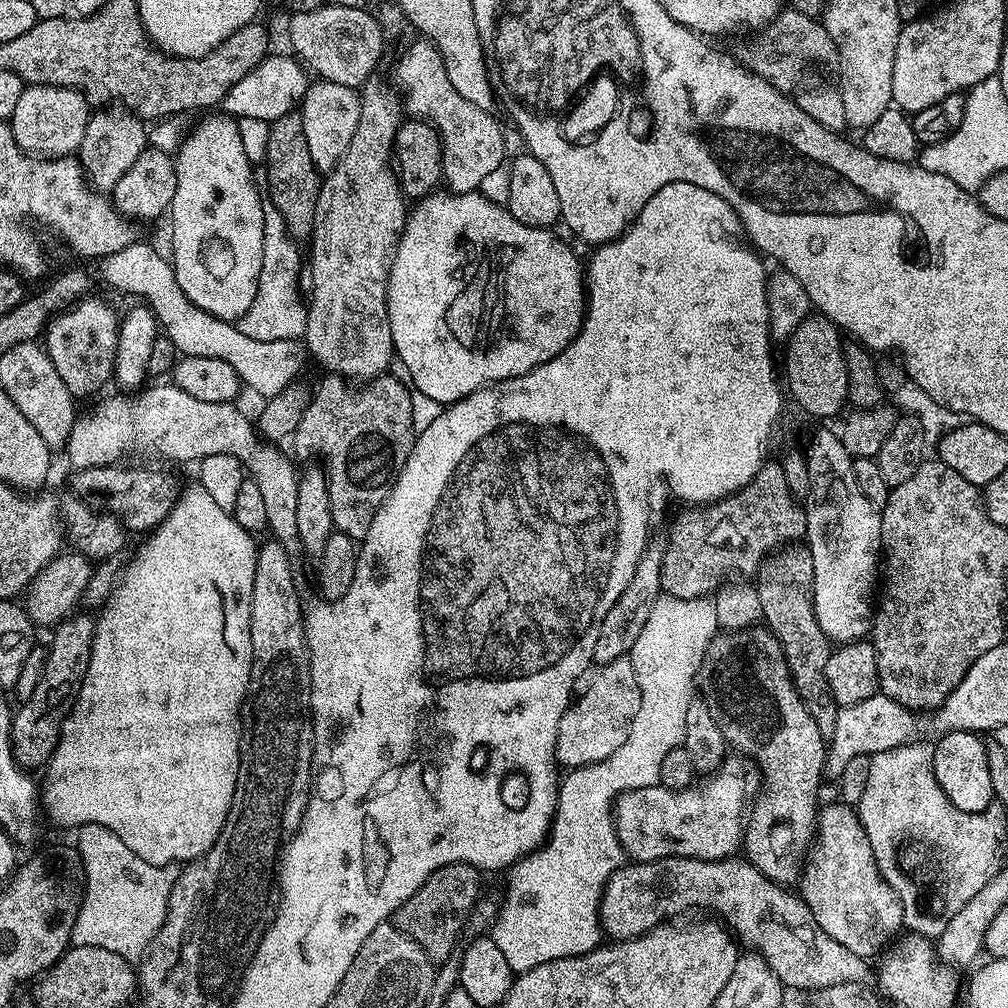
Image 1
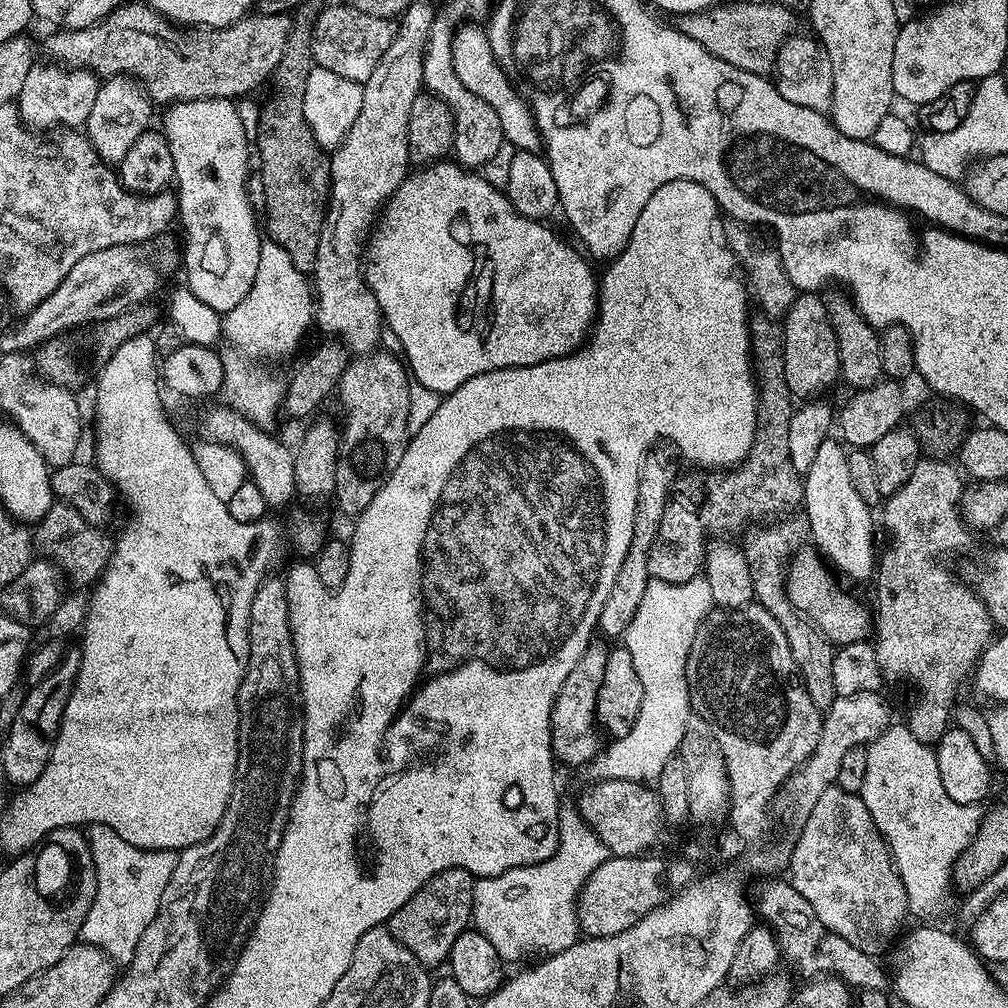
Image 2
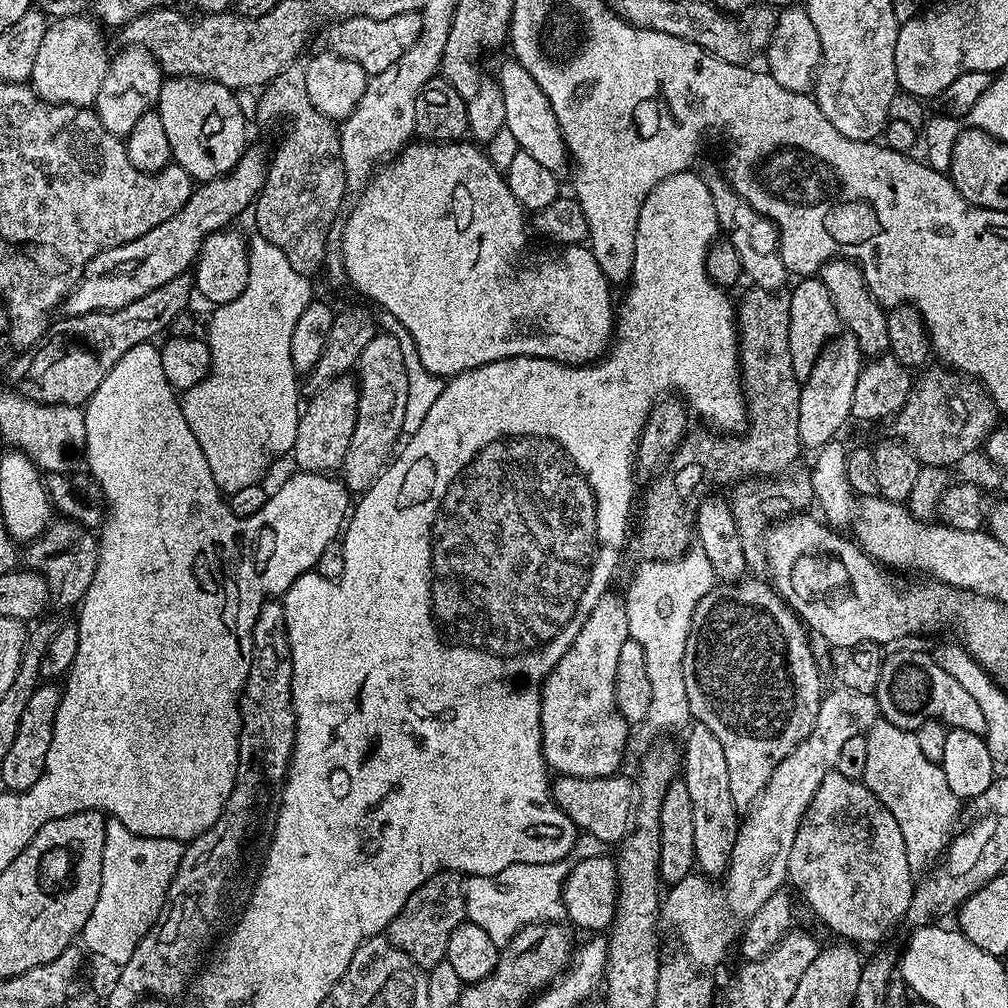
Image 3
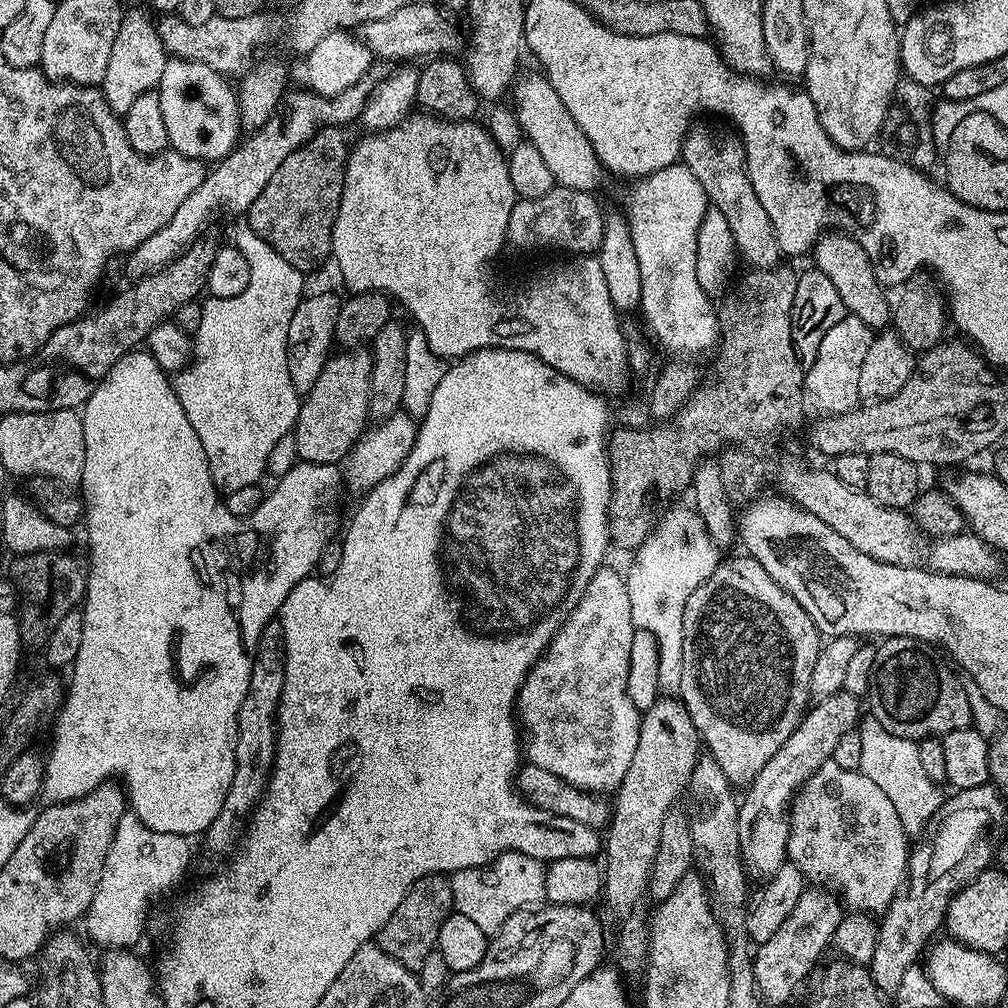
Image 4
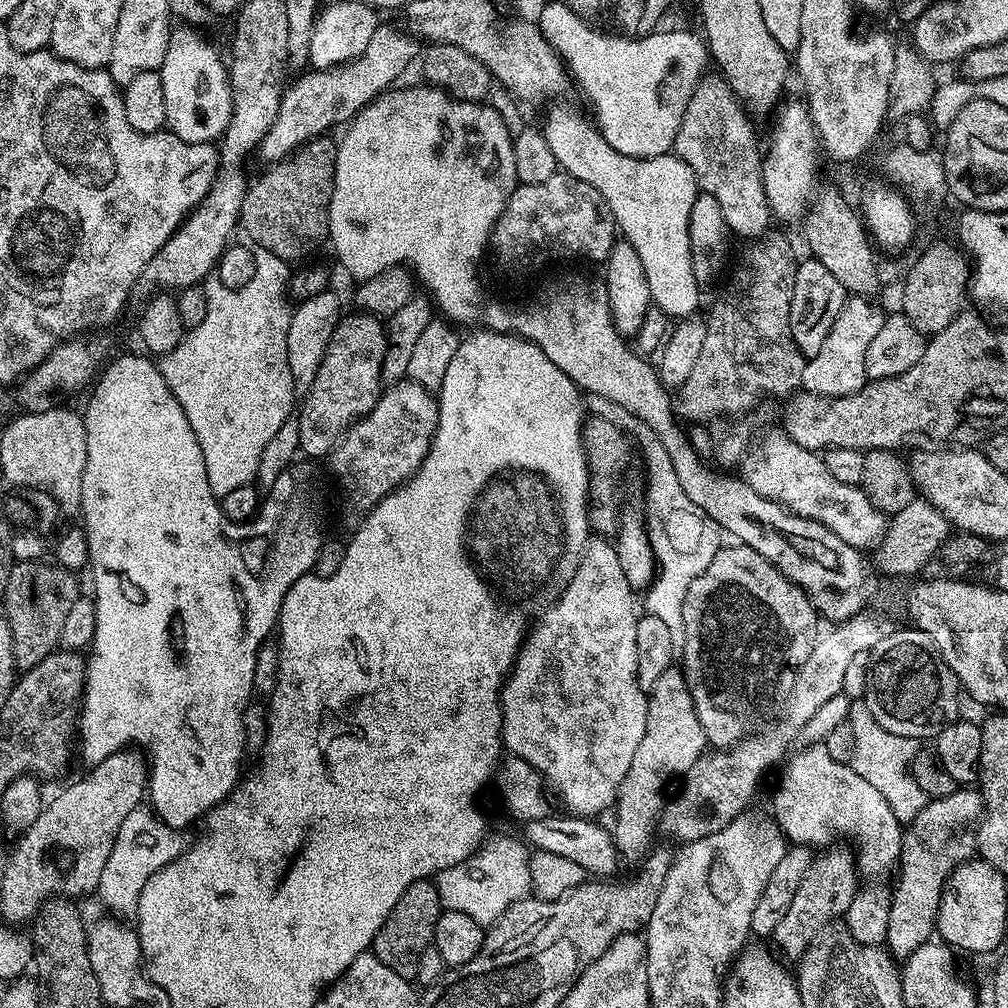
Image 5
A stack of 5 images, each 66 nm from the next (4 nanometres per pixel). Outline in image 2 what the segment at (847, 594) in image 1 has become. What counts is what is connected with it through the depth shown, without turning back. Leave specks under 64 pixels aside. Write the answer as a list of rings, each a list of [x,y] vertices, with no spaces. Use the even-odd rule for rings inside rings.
[[[829,438],[828,452],[818,452],[820,468],[811,465],[806,477],[806,511],[812,524],[811,535],[816,540],[832,540],[836,536],[836,549],[828,560],[837,573],[845,572],[856,580],[864,580],[867,576],[869,579],[878,564],[878,547],[872,541],[874,512],[871,507],[860,508],[860,503],[864,501],[862,494],[854,490],[852,483],[844,484],[844,467],[848,460],[836,460],[839,444],[839,439]]]

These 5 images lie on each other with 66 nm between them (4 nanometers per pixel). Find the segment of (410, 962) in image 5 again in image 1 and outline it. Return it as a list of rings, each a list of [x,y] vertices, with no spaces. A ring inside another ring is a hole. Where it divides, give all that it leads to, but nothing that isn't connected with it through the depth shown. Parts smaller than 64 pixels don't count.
[[[469,864],[442,866],[434,874],[430,874],[430,878],[426,878],[426,882],[422,882],[422,886],[418,886],[418,890],[414,890],[414,894],[410,894],[410,898],[406,898],[402,906],[398,906],[394,917],[396,928],[416,942],[429,960],[447,960],[457,951],[461,943],[460,931],[465,931],[468,915],[476,901],[481,899],[480,879],[480,869]]]

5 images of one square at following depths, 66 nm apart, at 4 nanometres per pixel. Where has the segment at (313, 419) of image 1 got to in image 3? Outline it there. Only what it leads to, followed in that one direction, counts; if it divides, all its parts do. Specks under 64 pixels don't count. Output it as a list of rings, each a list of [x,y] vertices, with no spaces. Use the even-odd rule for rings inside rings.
[[[377,334],[367,343],[360,356],[359,370],[358,418],[342,469],[344,485],[352,494],[365,492],[393,459],[394,449],[397,447],[396,439],[401,439],[402,436],[407,394],[405,359],[402,358],[401,347],[394,336]]]

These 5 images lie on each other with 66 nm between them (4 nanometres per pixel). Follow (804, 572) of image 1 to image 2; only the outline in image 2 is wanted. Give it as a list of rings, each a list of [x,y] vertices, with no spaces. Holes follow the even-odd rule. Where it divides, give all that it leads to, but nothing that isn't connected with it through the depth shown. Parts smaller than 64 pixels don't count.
[[[800,510],[791,516],[783,517],[770,526],[756,526],[750,531],[742,545],[742,551],[750,566],[753,597],[757,603],[770,610],[770,614],[778,619],[779,625],[790,642],[791,653],[794,654],[796,666],[804,680],[811,700],[817,708],[826,710],[835,700],[833,690],[833,654],[835,647],[831,640],[819,628],[799,613],[792,605],[787,589],[787,565],[791,563],[793,554],[805,547],[811,539],[812,524],[807,511]]]

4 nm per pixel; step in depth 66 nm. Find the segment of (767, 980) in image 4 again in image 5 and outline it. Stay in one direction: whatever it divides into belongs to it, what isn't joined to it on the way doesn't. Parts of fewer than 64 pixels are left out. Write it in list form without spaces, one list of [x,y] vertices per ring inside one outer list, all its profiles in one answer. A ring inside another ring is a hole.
[[[836,846],[825,851],[824,860],[813,859],[812,865],[806,870],[806,878],[802,878],[802,883],[798,886],[798,894],[794,894],[790,907],[782,917],[782,922],[774,926],[770,940],[771,943],[776,943],[775,951],[785,961],[799,961],[800,957],[806,954],[809,946],[820,939],[831,920],[836,920],[839,916],[840,919],[847,917],[850,902],[854,902],[856,893],[861,887],[862,877],[853,853],[840,847],[844,846]]]

